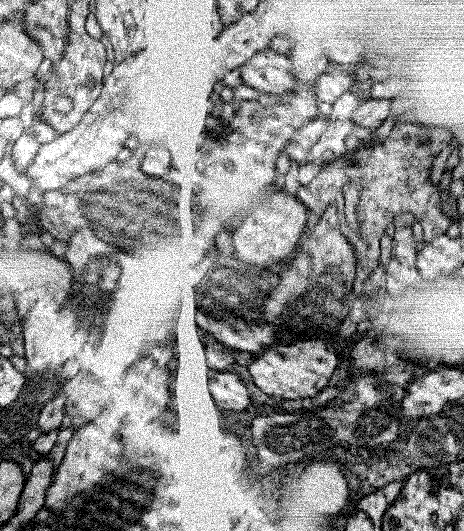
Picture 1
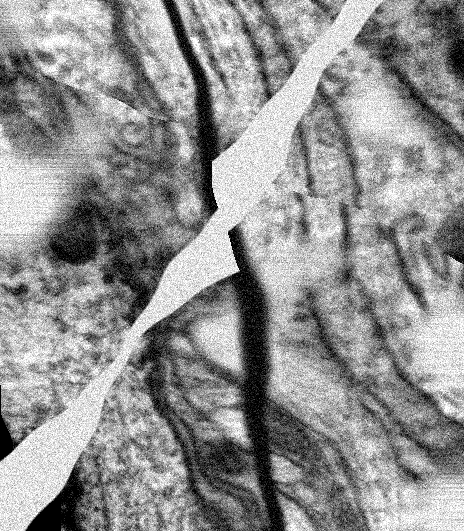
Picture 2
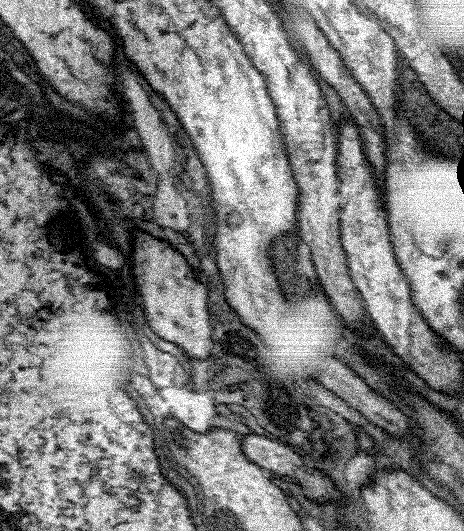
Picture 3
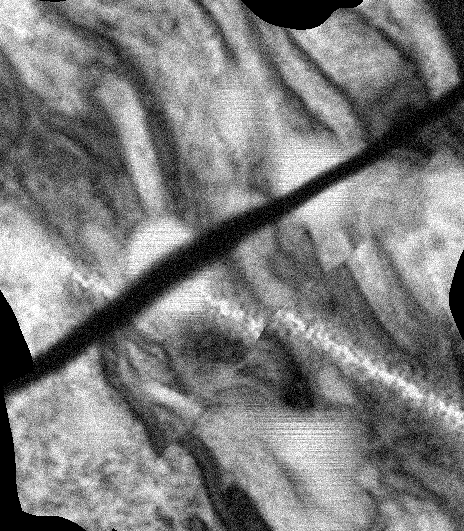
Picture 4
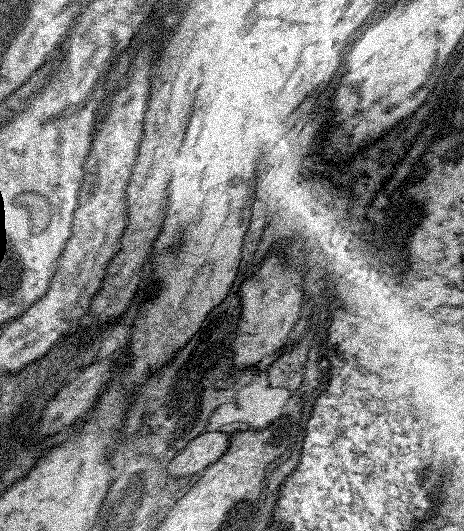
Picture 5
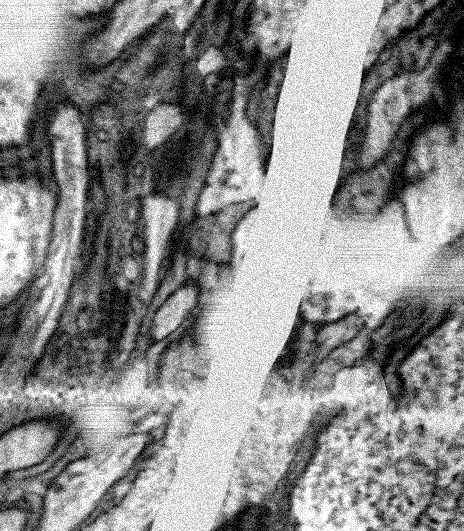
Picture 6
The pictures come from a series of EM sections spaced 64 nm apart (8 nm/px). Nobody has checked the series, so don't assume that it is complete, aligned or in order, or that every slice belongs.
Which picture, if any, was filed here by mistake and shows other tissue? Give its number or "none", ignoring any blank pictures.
1

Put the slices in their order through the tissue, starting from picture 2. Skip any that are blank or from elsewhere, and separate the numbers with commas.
2, 5, 3, 4, 6

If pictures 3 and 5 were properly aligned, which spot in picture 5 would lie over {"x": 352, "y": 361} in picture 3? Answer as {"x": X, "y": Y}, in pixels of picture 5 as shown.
{"x": 115, "y": 333}

